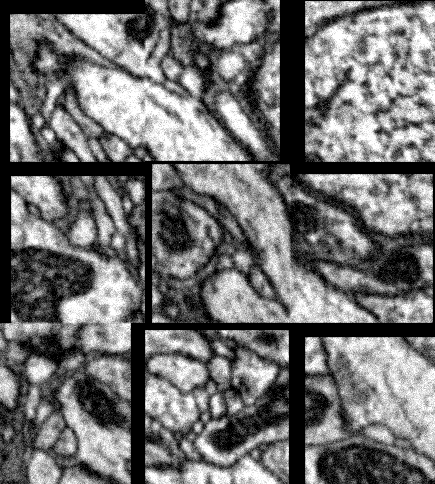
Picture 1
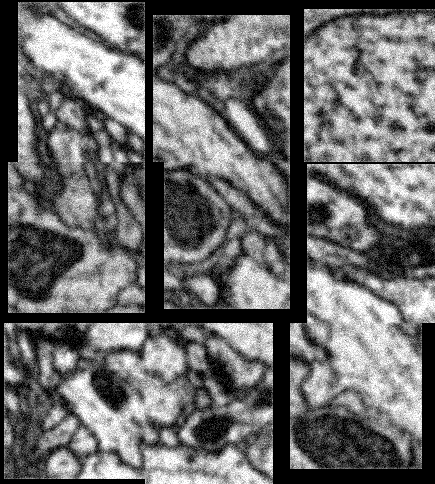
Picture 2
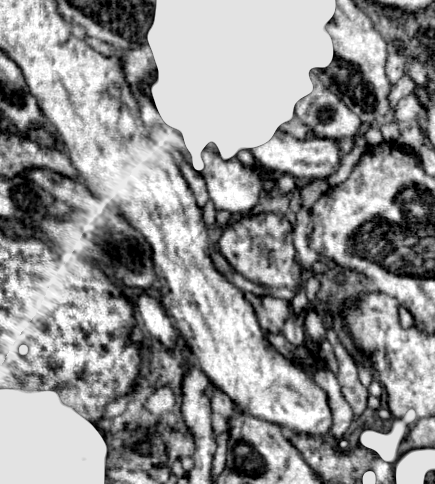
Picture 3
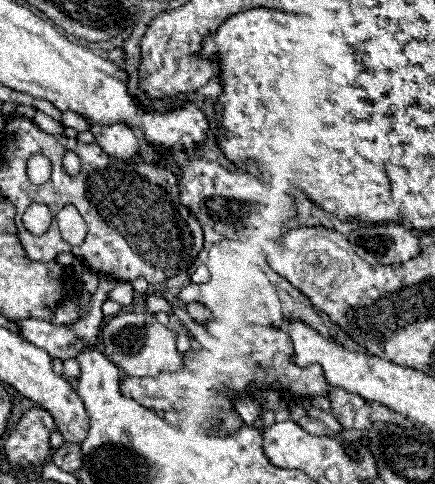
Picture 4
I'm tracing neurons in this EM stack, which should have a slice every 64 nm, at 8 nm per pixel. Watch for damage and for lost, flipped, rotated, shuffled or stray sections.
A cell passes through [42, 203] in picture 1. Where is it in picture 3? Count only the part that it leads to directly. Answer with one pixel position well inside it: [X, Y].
[427, 374]

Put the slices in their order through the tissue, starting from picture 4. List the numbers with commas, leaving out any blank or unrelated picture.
4, 2, 1, 3

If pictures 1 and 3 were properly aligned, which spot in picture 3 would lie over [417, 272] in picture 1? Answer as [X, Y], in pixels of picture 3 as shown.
[17, 195]

